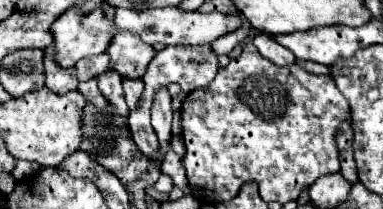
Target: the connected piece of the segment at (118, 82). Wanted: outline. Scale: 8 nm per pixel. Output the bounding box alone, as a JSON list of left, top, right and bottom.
[96,72,128,116]

